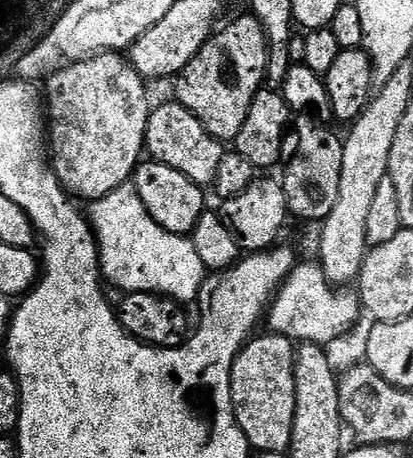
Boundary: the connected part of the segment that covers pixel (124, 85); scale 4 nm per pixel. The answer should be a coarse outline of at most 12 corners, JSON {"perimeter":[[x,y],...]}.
{"perimeter":[[98,52],[43,86],[51,165],[77,200],[132,179],[146,79]]}

